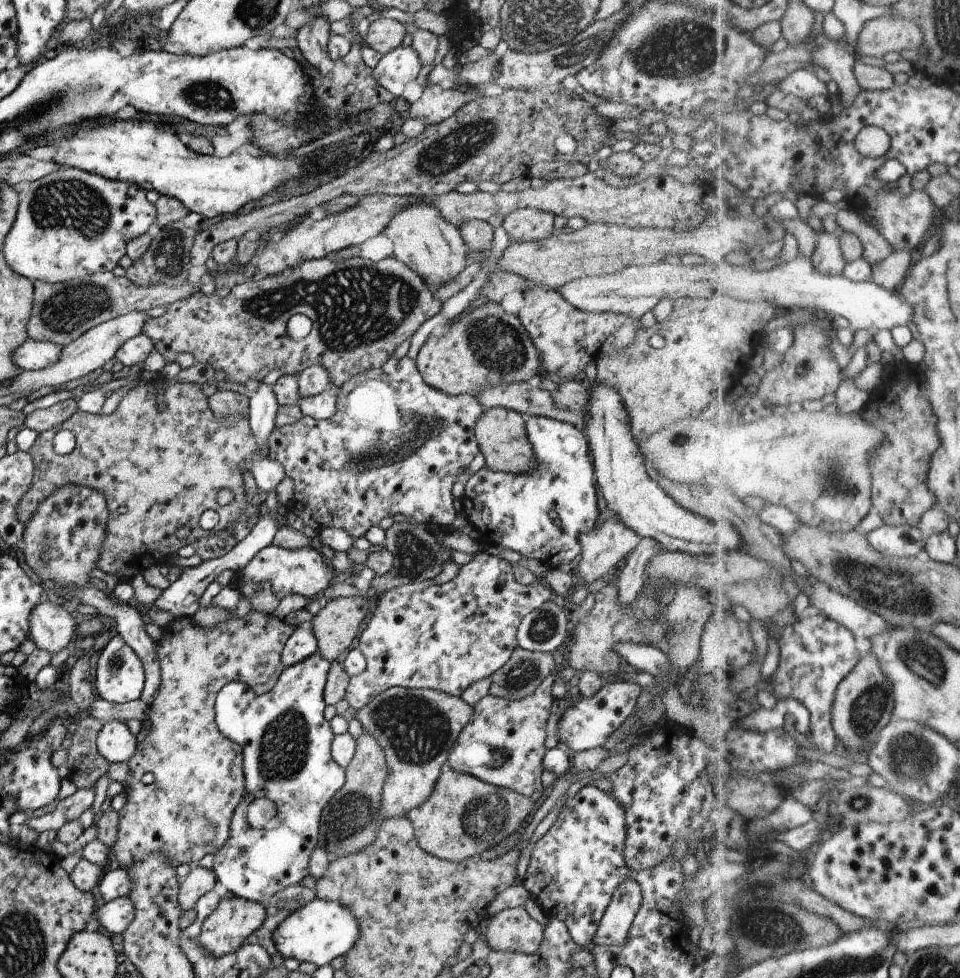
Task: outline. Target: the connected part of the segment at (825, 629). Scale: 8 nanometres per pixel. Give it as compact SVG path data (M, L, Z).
M823 613L798 620L788 626L780 640L781 661L774 674L773 695L778 700L796 698L812 712L812 734L809 740L821 753L838 750L838 734L834 722L836 698L840 686L863 660L856 644L856 636L843 624L830 619Z

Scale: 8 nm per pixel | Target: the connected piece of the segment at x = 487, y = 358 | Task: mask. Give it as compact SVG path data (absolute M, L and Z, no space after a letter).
M481 298L477 308L472 312L463 312L450 325L450 330L444 336L440 338L430 336L415 359L416 369L428 386L452 396L475 395L484 388L498 386L504 382L536 381L543 374L540 352L532 343L517 316L504 312L500 303Z

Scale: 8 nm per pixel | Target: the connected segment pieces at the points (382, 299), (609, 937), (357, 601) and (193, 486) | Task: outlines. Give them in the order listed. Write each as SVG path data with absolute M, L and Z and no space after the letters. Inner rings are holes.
M332 256L325 257L322 259L313 259L294 268L288 268L284 270L282 274L274 274L274 276L266 276L262 280L249 280L244 284L231 285L230 294L226 298L220 298L217 294L212 296L206 296L202 292L194 292L192 296L180 300L180 302L174 302L167 306L168 310L158 316L158 318L149 318L142 328L142 333L146 334L152 342L154 342L155 350L158 350L166 363L175 362L176 356L182 354L182 352L188 352L194 356L195 361L198 363L209 364L216 370L222 370L224 372L225 380L235 383L245 383L248 378L257 378L262 381L271 371L278 370L281 375L296 375L304 372L306 368L310 366L322 366L326 372L328 372L328 378L330 383L335 384L337 387L342 387L350 378L355 375L370 371L376 368L382 368L388 358L394 353L397 346L401 345L405 340L411 340L412 336L416 333L416 330L420 329L420 326L429 320L434 318L442 308L443 303L428 290L428 286L425 282L416 274L416 272L410 270L406 264L400 262L395 257L388 257L380 261L370 261L369 259L362 259L361 257L353 257L348 260L336 259L332 260ZM294 314L302 314L308 316L312 320L312 332L305 338L299 340L292 340L286 332L286 322L294 316Z
M626 880L610 900L592 942L598 946L622 946L640 909L642 890L636 880Z
M360 596L326 600L308 624L316 636L318 653L328 662L334 662L352 646L366 616L374 614L369 602L370 597Z
M160 377L157 381L140 382L137 386L132 388L132 390L129 390L112 414L108 414L106 416L99 413L77 411L74 412L68 420L64 420L60 426L56 426L56 428L52 428L48 431L40 432L34 442L34 445L29 450L30 457L34 460L36 468L33 476L33 482L31 483L28 493L22 496L20 504L16 506L18 520L22 522L22 526L26 526L26 524L30 522L30 518L34 516L34 512L36 512L38 504L40 504L44 498L48 498L54 490L58 490L58 488L62 488L62 486L66 486L66 484L78 484L78 486L88 486L88 488L92 488L92 490L98 490L98 492L106 498L106 506L108 506L108 520L106 520L106 538L104 538L104 548L102 548L102 552L100 552L100 558L98 558L98 562L96 562L96 568L105 573L116 576L116 578L123 583L130 582L132 577L137 574L143 575L144 572L152 566L161 566L166 564L169 560L178 555L178 551L181 548L184 548L187 545L196 545L200 538L210 536L210 534L214 534L214 532L220 531L221 529L226 529L230 522L237 522L240 526L245 526L252 524L260 515L258 513L258 507L254 506L251 509L247 506L248 502L243 482L244 474L239 468L241 462L246 458L252 458L254 454L258 454L258 448L256 448L254 437L252 436L252 432L250 432L249 417L244 416L244 414L216 416L216 414L210 410L210 406L208 406L208 396L202 392L202 386L198 383L182 383L179 382L176 377L166 379L161 379ZM157 381L161 381L162 384L166 382L166 388L164 389L164 404L166 404L166 408L162 408L162 410L160 410L160 408L158 408L158 404L156 404L158 391L155 386L157 385ZM61 429L69 430L74 433L74 436L76 437L76 447L72 450L72 452L70 452L70 454L64 456L57 455L52 449L52 440L55 437L55 434ZM223 489L230 490L235 497L230 504L221 506L217 502L217 497L219 492ZM209 509L218 513L220 518L218 518L216 528L212 530L203 530L200 527L199 519L203 512ZM184 525L190 528L190 534L187 538L180 539L176 535L176 530Z

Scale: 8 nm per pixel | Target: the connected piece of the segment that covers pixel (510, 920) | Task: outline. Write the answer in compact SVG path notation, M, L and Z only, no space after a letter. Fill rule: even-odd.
M525 906L506 908L488 920L484 940L491 951L532 955L540 950L544 927L528 914Z

